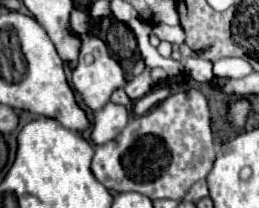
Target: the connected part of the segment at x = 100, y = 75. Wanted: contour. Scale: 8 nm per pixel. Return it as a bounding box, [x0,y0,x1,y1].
[73,34,125,112]

